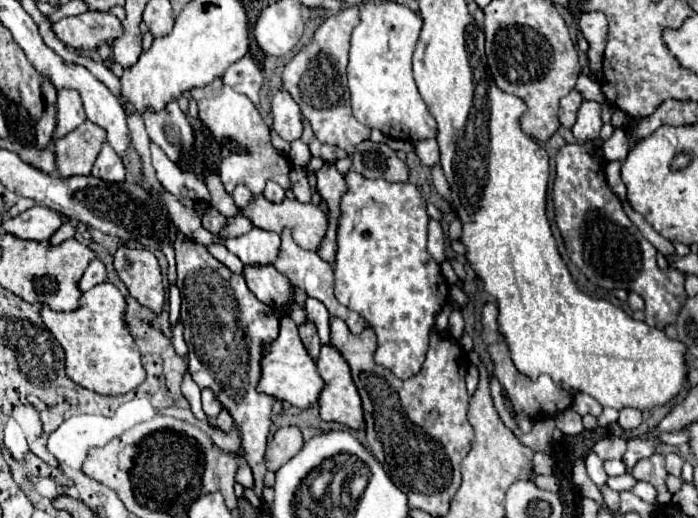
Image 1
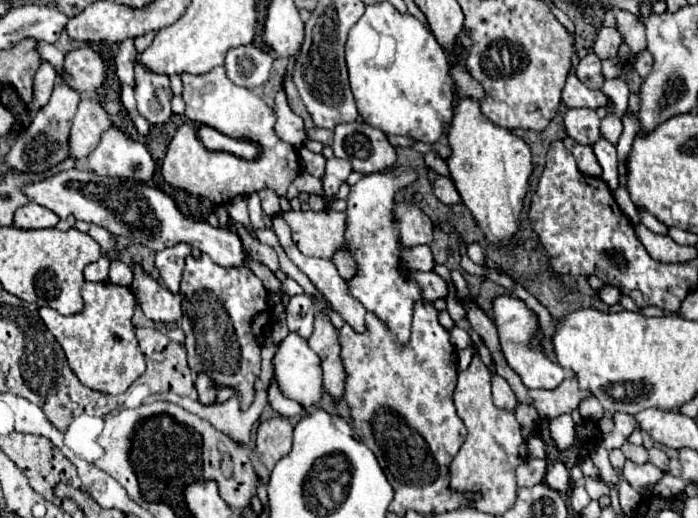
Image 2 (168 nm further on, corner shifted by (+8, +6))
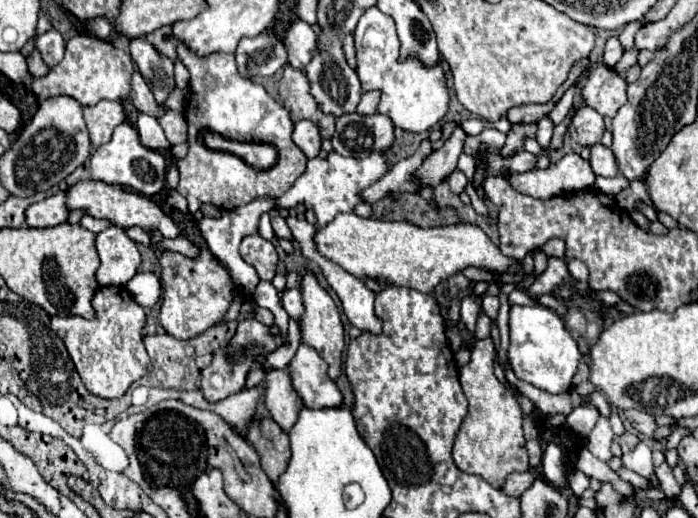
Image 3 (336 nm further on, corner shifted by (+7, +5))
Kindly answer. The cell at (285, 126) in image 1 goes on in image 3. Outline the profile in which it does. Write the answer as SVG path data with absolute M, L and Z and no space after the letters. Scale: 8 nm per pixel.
M300 120L294 124L294 134L292 134L294 144L308 156L316 158L322 148L322 136L318 132L318 126L310 120Z

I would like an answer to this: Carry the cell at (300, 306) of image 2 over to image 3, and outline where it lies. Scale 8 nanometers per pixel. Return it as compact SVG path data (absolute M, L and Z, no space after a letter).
M284 288L282 290L282 306L294 320L300 320L302 312L304 312L300 290L298 288Z

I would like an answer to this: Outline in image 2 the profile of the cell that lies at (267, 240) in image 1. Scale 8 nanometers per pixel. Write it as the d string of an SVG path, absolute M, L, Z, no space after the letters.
M255 229L255 237L257 237L257 241L279 249L279 243L277 243L277 237L275 237L273 229Z

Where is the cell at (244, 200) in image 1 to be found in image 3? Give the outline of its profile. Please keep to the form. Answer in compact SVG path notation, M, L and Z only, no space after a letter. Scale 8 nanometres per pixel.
M246 236L240 244L240 256L256 268L258 276L264 280L272 280L276 274L276 248L270 240L264 240L262 236Z

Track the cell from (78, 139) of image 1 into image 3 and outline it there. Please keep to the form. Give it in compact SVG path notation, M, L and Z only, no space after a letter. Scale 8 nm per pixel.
M100 100L96 106L84 108L84 120L90 132L92 148L106 144L112 138L114 128L126 120L124 108L120 102L114 100Z

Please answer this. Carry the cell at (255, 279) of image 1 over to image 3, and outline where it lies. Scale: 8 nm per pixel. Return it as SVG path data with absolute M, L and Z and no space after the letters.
M80 180L78 184L74 184L74 186L68 190L66 204L68 204L70 210L84 208L90 216L108 218L112 224L118 224L118 226L122 226L122 228L140 226L140 228L144 228L146 232L152 230L152 228L158 228L164 238L176 238L176 236L180 234L180 228L176 226L176 222L174 222L172 218L168 218L150 198L140 196L140 194L134 194L134 192L124 192L124 190L120 190L120 188L114 188L114 186L104 184L104 182L100 182L100 180Z

